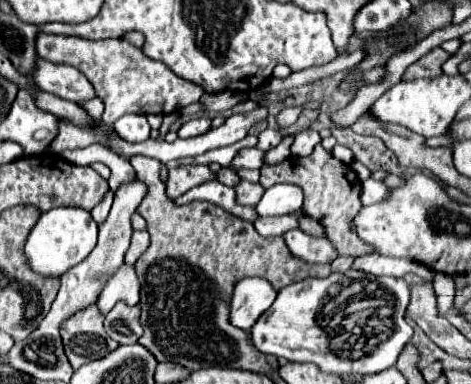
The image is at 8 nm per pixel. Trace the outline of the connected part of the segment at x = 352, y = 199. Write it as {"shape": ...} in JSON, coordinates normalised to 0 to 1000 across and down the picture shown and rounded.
{"shape":[[[682,375],[669,380],[669,391],[648,406],[648,411],[605,411],[605,422],[592,422],[584,432],[558,432],[554,438],[554,469],[550,479],[558,490],[571,490],[580,479],[609,474],[609,479],[631,479],[643,490],[648,521],[643,521],[643,557],[682,578],[694,625],[707,635],[720,667],[766,667],[766,661],[788,661],[788,641],[779,641],[745,594],[741,578],[754,568],[754,557],[766,547],[766,474],[758,453],[715,411],[707,411],[699,396],[686,391]]]}

